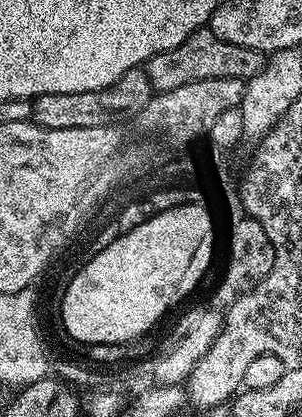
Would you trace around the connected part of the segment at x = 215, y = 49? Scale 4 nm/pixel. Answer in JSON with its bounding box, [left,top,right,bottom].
[142,28,265,92]

